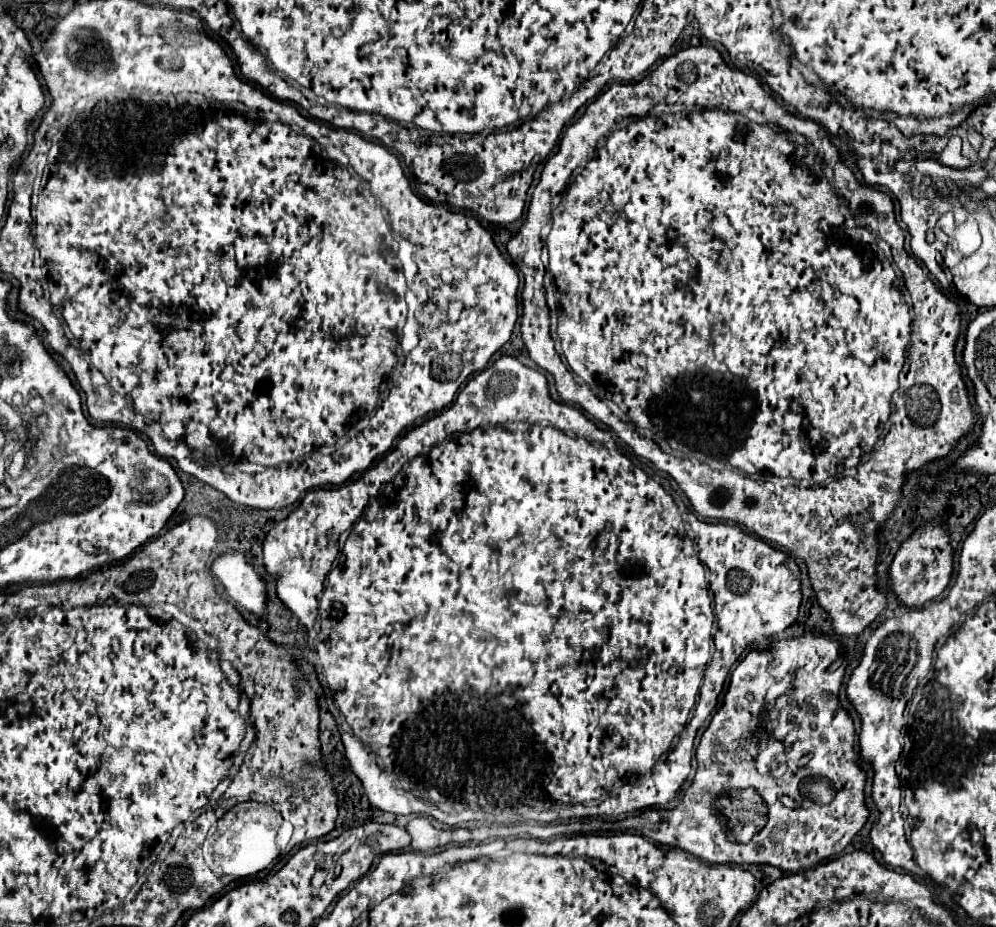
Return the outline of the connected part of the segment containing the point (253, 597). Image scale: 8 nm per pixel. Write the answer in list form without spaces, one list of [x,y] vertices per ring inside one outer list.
[[[226,553],[212,565],[212,573],[224,585],[230,599],[252,613],[266,613],[266,583],[240,553]]]

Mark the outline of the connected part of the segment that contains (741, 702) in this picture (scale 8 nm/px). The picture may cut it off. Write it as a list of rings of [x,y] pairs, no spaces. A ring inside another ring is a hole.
[[[814,633],[780,639],[770,643],[764,651],[746,655],[732,673],[724,705],[714,713],[708,729],[702,733],[696,749],[698,769],[682,805],[670,811],[644,811],[642,815],[626,817],[622,821],[610,821],[604,823],[604,829],[640,831],[640,835],[650,841],[684,849],[706,863],[766,863],[790,873],[812,869],[822,861],[840,855],[870,815],[864,801],[866,771],[860,767],[854,753],[854,723],[838,701],[846,671],[844,665],[840,665],[842,657],[844,653],[838,641]],[[784,675],[794,677],[794,689],[806,689],[806,713],[798,717],[800,729],[786,737],[786,773],[778,779],[762,777],[754,769],[754,763],[744,761],[748,755],[744,745],[754,733],[750,723],[762,711],[768,683],[780,681]],[[746,787],[754,787],[764,797],[770,811],[764,831],[746,845],[738,845],[726,841],[724,827],[712,809],[712,801],[726,789]]]

